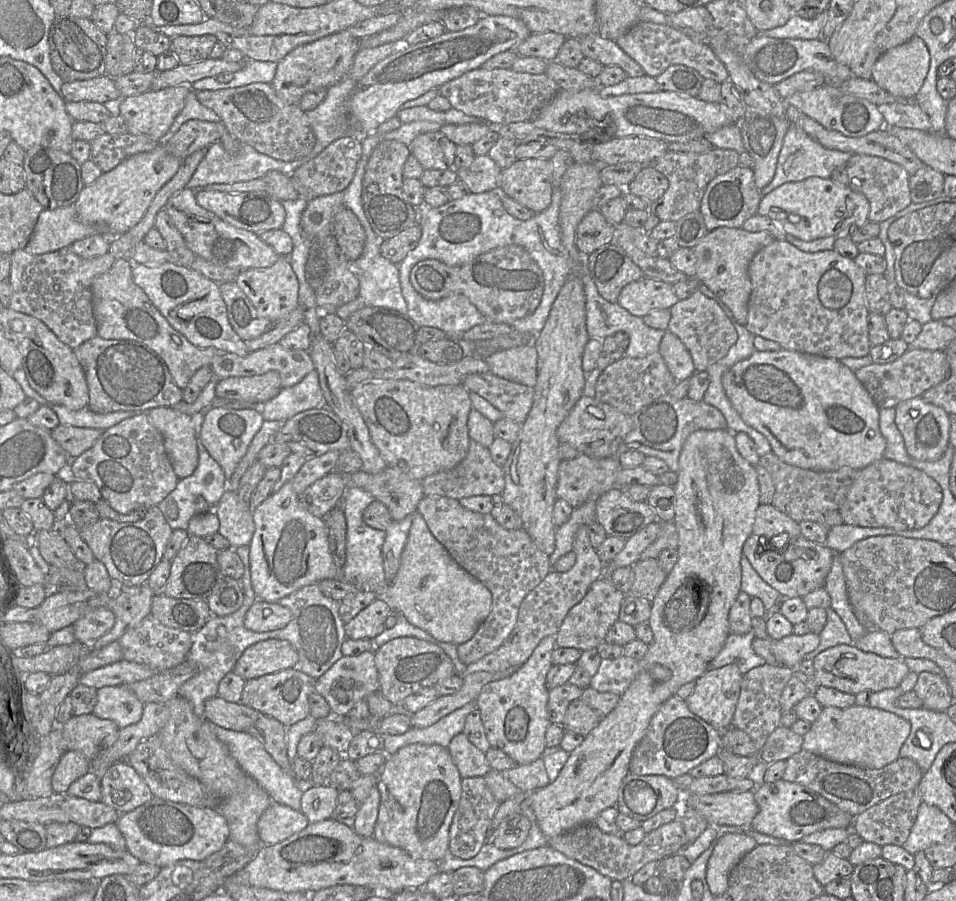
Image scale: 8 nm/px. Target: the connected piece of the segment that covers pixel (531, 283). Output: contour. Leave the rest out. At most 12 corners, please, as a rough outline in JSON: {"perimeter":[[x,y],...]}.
{"perimeter":[[518,245],[461,266],[426,259],[410,281],[429,300],[462,294],[488,321],[532,314],[543,271]]}

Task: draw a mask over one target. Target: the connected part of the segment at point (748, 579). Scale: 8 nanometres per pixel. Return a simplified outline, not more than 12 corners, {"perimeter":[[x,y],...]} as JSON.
{"perimeter":[[742,555],[741,590],[758,597],[766,611],[782,595]]}

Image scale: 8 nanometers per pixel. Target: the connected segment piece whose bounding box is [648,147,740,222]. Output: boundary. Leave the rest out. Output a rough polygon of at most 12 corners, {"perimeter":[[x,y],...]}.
{"perimeter":[[735,150],[668,151],[649,212],[677,222],[699,211],[709,182],[737,167]]}

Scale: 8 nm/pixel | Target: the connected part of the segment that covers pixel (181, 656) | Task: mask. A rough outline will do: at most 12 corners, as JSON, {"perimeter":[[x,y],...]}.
{"perimeter":[[151,616],[118,642],[124,660],[164,672],[187,659],[192,634]]}

